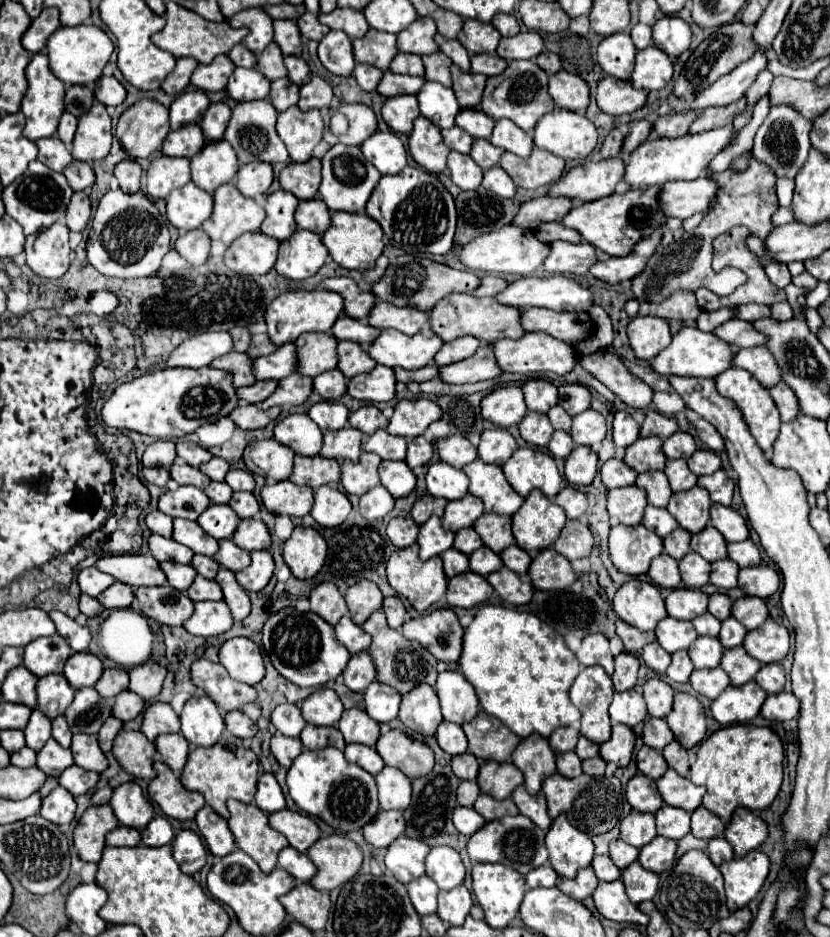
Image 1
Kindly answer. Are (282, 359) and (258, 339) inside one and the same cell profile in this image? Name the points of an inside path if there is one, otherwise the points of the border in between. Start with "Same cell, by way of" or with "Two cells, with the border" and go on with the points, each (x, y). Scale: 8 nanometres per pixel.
Two cells, with the border (254, 358), (260, 358), (263, 356), (271, 355), (273, 352), (277, 351), (278, 347)

